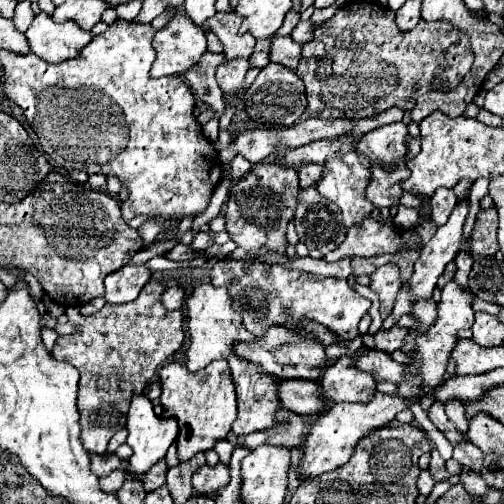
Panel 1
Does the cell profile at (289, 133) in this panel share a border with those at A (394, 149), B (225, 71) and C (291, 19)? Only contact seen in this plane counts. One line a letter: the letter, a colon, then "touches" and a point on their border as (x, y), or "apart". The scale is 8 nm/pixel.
A: touches (379, 126)
B: apart
C: apart

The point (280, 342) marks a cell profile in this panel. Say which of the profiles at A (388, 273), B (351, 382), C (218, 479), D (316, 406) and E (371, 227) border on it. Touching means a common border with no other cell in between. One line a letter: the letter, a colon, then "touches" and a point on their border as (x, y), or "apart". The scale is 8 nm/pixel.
A: apart
B: touches (323, 371)
C: apart
D: touches (298, 378)
E: apart

